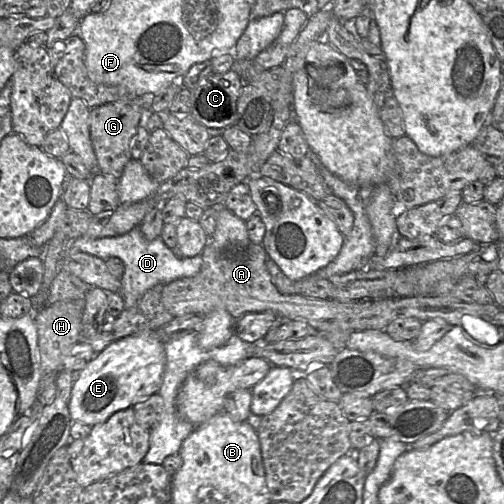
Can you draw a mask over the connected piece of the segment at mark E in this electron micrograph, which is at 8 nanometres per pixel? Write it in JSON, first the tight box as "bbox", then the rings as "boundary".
{"bbox":[69,331,166,426],"boundary":[[[150,331],[116,340],[98,353],[76,375],[69,401],[72,420],[94,426],[158,393],[166,366],[164,344],[156,331]]]}

